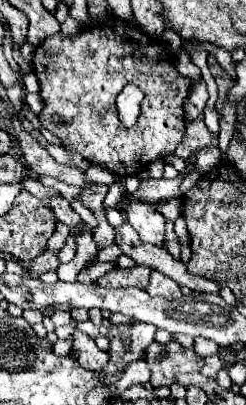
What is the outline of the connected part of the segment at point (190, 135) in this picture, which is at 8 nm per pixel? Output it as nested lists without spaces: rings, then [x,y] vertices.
[[[200,116],[193,122],[186,122],[186,131],[181,145],[177,147],[175,155],[187,159],[201,147],[218,145],[218,137],[213,136],[204,123],[204,116]]]

